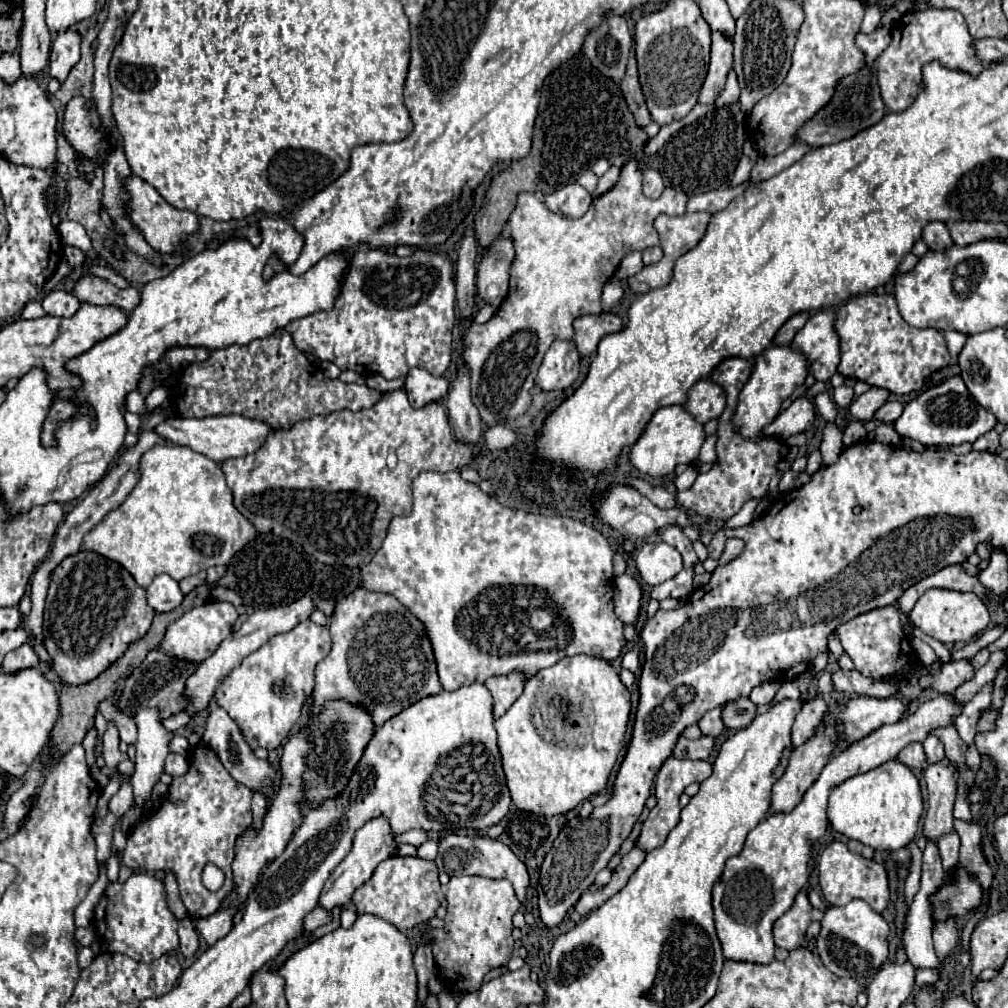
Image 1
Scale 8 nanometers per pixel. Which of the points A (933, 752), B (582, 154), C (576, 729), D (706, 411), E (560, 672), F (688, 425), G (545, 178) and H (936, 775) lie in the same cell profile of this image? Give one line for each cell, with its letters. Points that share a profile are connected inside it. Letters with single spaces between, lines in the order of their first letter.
A
B G
C E
D
F
H

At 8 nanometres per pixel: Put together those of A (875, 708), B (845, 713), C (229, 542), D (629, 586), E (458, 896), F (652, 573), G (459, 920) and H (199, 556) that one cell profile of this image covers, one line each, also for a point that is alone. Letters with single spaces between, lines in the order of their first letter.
A B
C H
D
E G
F

